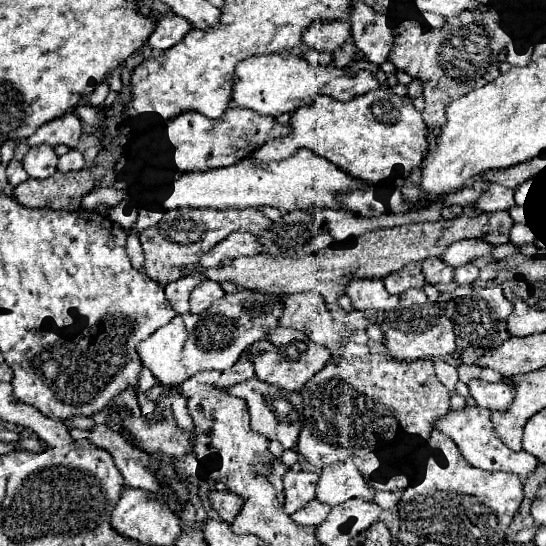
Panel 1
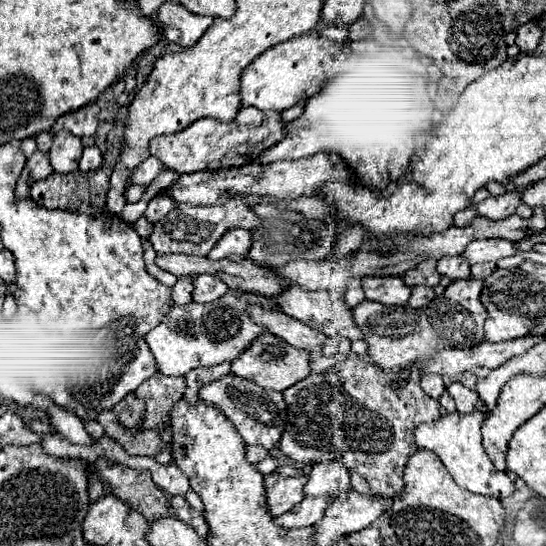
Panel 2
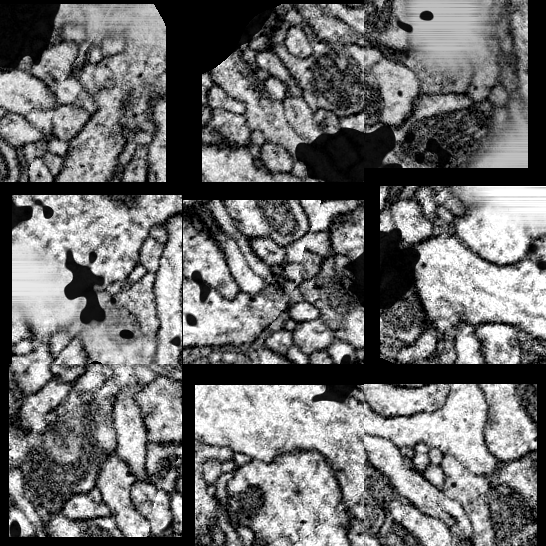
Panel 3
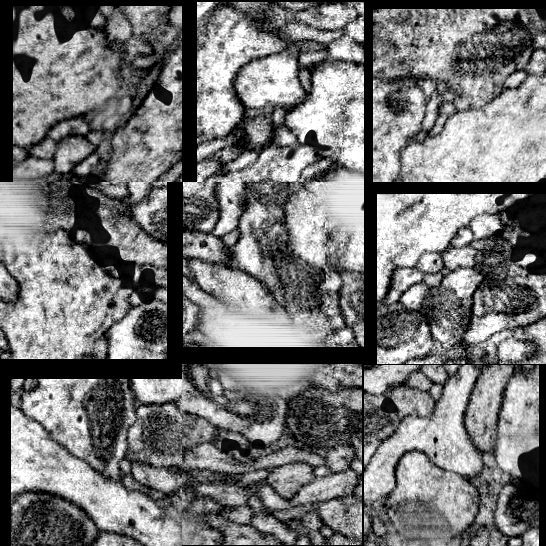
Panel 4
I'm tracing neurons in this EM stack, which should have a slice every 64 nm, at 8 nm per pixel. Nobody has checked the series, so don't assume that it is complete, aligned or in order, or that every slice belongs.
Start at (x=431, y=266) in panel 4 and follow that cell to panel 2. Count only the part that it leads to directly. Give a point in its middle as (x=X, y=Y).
(x=424, y=273)

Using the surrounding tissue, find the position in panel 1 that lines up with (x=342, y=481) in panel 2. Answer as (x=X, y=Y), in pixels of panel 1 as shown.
(x=349, y=476)

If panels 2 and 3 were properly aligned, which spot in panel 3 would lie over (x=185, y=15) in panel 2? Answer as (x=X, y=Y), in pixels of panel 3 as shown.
(x=493, y=345)

